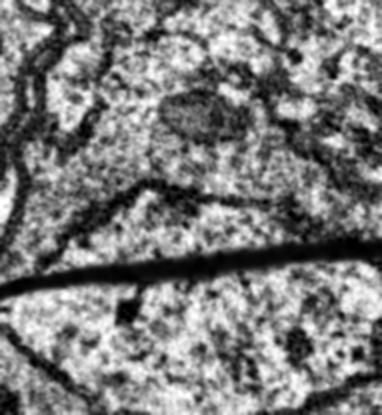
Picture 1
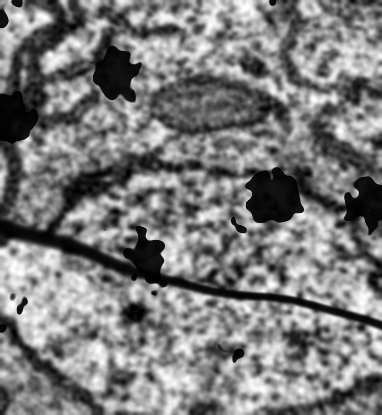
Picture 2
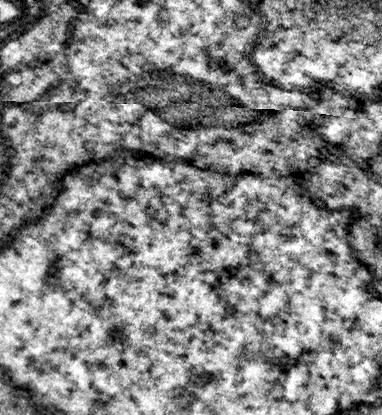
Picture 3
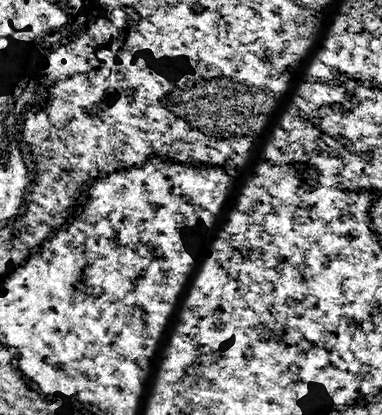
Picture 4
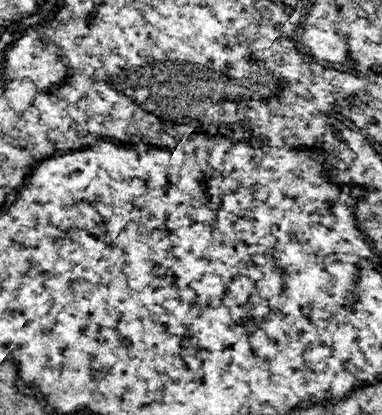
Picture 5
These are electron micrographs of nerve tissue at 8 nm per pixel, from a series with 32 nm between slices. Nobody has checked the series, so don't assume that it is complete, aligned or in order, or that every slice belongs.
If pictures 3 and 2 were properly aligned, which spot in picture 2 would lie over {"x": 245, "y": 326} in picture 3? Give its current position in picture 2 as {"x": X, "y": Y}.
{"x": 262, "y": 305}

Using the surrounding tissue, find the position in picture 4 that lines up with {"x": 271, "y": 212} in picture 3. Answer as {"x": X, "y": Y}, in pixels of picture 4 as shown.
{"x": 266, "y": 203}

